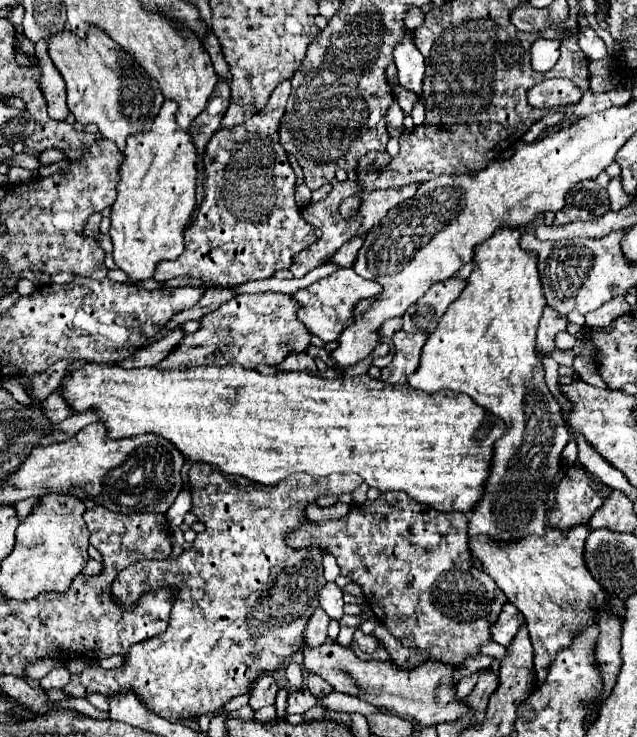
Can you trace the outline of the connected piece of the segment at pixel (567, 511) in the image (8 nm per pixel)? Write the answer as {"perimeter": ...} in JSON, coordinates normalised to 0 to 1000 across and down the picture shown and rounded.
{"perimeter":[[[892,635],[892,646],[876,657],[873,681],[863,689],[860,711],[879,722],[914,714],[948,684],[936,665],[926,662],[923,638]]]}

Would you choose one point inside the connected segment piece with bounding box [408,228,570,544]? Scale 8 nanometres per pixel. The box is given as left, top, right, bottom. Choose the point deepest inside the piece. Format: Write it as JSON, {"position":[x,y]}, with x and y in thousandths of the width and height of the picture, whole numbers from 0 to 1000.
{"position":[761,469]}

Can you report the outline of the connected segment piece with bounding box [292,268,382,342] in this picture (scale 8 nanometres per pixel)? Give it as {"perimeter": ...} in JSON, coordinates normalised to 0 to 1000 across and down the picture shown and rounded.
{"perimeter":[[[534,364],[521,374],[512,374],[477,393],[468,393],[458,402],[474,415],[468,421],[468,431],[484,442],[484,448],[493,456],[502,456],[509,464],[521,464],[521,461],[531,461],[531,456],[556,437],[556,412],[593,399],[597,393],[600,391],[593,383],[562,374],[553,364]]]}

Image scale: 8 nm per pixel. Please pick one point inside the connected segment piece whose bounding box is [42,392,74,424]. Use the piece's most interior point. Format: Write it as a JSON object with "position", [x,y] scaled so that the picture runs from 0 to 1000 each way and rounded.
{"position":[88,555]}

